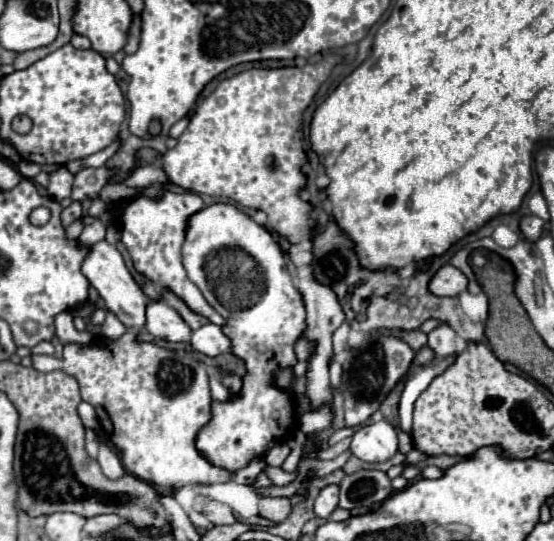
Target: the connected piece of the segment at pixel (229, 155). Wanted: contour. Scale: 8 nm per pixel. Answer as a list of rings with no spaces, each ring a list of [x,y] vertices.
[[[337,54],[323,56],[317,64],[305,64],[301,68],[289,66],[289,68],[253,68],[245,70],[237,76],[231,76],[227,80],[221,80],[219,86],[211,96],[207,96],[197,110],[193,112],[187,130],[179,136],[177,146],[173,150],[167,150],[167,154],[161,158],[161,168],[167,172],[169,180],[195,190],[197,194],[209,194],[209,196],[221,196],[231,198],[233,202],[255,208],[267,214],[269,226],[289,240],[289,250],[285,254],[289,266],[293,266],[293,280],[297,290],[303,296],[305,308],[307,308],[307,330],[305,338],[317,340],[317,350],[309,358],[309,370],[307,370],[307,396],[311,398],[313,406],[319,406],[323,402],[333,402],[333,390],[329,384],[329,360],[333,358],[331,348],[331,336],[333,332],[343,324],[345,312],[341,310],[341,304],[337,302],[337,294],[329,290],[329,286],[317,282],[313,278],[313,230],[315,222],[311,220],[313,206],[305,200],[301,200],[301,190],[307,186],[307,176],[303,174],[303,166],[307,164],[307,154],[303,150],[303,128],[301,128],[301,116],[313,102],[313,96],[317,94],[319,86],[329,78],[333,66],[341,64],[343,58]]]

